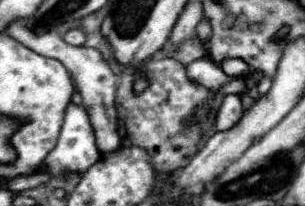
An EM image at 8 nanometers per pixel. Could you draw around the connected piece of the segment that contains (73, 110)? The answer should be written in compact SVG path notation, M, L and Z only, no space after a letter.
M70 103L66 109L62 133L54 151L46 157L40 171L50 175L60 173L84 173L100 159L94 143L94 131L88 121L88 113L82 105Z

